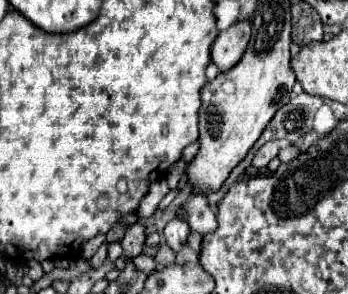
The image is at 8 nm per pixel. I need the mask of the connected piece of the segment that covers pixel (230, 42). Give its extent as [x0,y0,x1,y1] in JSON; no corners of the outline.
[212,20,250,72]

